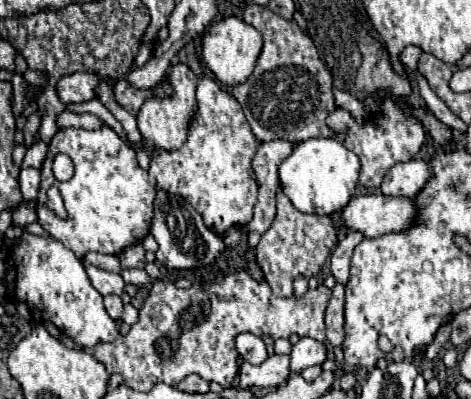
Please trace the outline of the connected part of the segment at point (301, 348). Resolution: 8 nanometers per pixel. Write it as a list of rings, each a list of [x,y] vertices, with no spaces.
[[[300,338],[300,342],[292,348],[290,354],[292,372],[302,372],[308,366],[320,366],[326,360],[326,344],[314,338]]]

